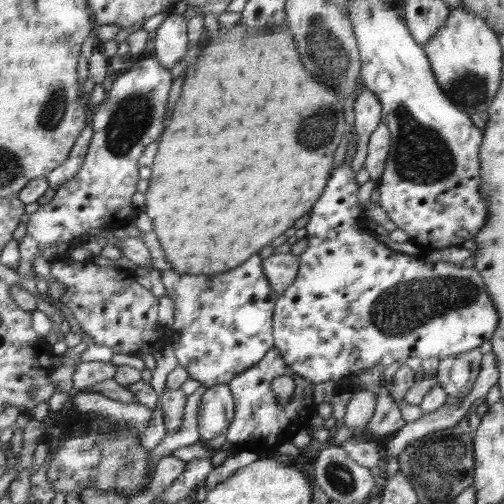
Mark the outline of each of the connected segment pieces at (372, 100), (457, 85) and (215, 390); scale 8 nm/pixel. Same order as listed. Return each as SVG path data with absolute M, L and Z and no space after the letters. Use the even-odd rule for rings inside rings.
M367 88L356 98L353 110L355 111L353 130L357 133L358 141L352 166L356 166L356 172L358 172L365 165L371 134L382 121L382 101Z
M462 6L452 8L445 26L422 48L427 52L441 88L458 108L468 114L488 112L499 92L503 54L498 34L483 17L471 10L462 10Z
M228 384L208 387L198 406L199 437L210 440L226 433L235 416L235 403Z

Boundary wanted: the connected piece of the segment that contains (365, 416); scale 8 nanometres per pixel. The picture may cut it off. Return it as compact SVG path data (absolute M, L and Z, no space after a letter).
M361 389L355 392L346 407L346 416L343 418L343 426L361 431L370 422L376 412L377 391Z

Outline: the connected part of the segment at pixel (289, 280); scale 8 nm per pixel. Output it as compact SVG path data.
M290 252L274 253L272 256L263 259L264 272L266 272L269 284L278 298L293 283L299 266L299 257Z

